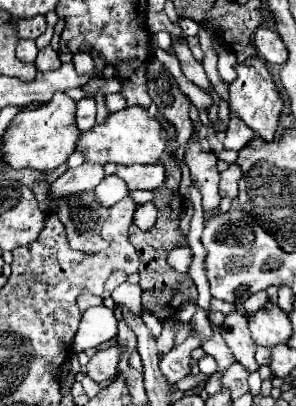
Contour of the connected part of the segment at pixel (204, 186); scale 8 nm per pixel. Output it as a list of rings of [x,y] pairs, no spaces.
[[[196,140],[190,142],[188,152],[186,152],[186,166],[190,168],[192,180],[196,182],[198,190],[202,192],[202,210],[214,212],[220,204],[218,196],[218,168],[216,168],[218,158],[214,154],[206,154]]]

